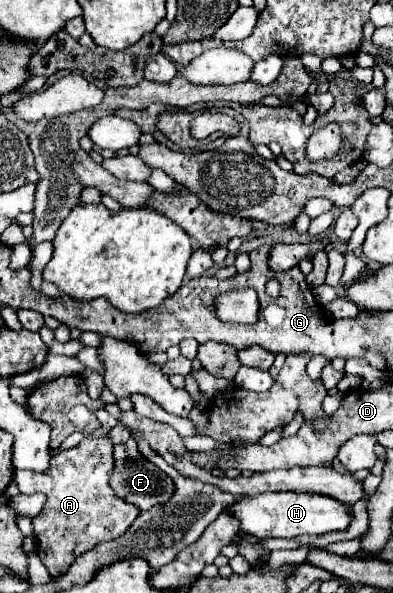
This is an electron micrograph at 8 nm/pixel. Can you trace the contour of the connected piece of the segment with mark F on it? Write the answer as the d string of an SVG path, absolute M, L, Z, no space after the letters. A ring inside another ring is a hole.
M129 439L127 443L119 443L113 449L115 449L113 451L115 465L113 465L113 471L109 473L109 485L111 485L113 493L115 493L115 497L135 505L139 511L151 509L153 505L171 499L171 495L175 493L173 481L167 477L167 473L163 473L157 465L153 465L147 457L143 457L139 453L137 443L133 439Z

